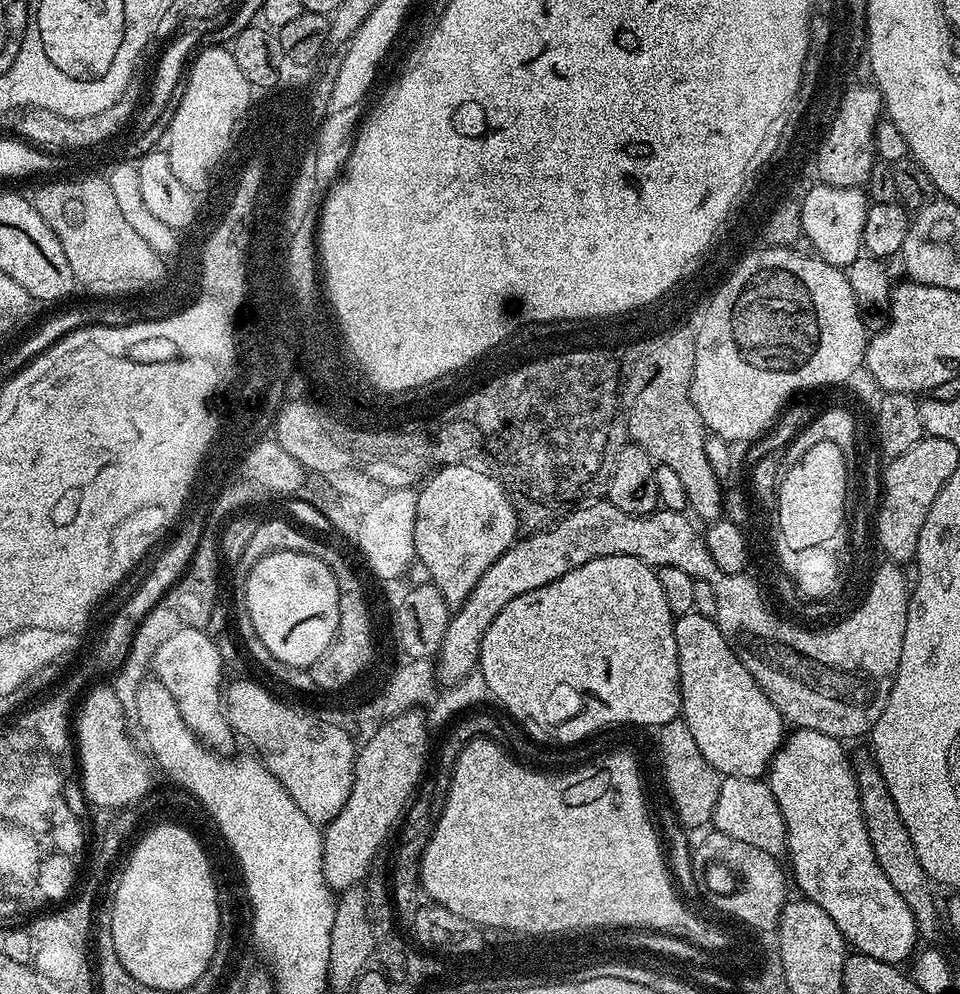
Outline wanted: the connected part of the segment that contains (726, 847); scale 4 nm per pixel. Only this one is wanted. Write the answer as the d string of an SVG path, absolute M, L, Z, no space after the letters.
M715 830L705 831L702 838L704 839L704 856L700 856L700 860L708 866L725 864L740 883L736 892L728 892L721 898L719 907L725 913L740 919L741 925L749 924L752 928L764 928L763 930L775 929L780 923L780 911L784 909L790 896L788 893L790 880L786 872L784 877L784 872L780 869L781 861L754 846L746 846L746 842L736 842L734 838Z

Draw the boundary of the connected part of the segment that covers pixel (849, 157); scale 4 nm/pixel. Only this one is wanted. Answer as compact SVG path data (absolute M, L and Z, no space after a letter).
M871 83L856 84L844 92L836 113L832 116L832 125L827 126L823 133L827 138L821 160L818 163L817 174L819 183L843 188L860 188L867 185L868 175L874 161L877 159L874 146L874 126L882 118L882 101L880 91Z

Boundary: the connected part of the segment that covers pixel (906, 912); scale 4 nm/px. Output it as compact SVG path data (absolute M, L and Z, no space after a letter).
M798 728L789 731L779 752L768 765L766 783L770 786L786 822L786 856L787 859L792 859L791 875L794 877L795 887L797 884L804 891L801 892L803 899L812 900L822 906L822 910L826 910L826 914L834 918L834 926L838 926L845 941L851 947L853 944L856 947L853 949L859 955L900 966L904 959L907 961L913 955L911 952L915 950L916 942L918 943L914 914L898 891L891 886L889 878L886 878L882 867L875 860L864 825L859 786L856 784L857 773L853 765L848 765L844 748L841 741L830 738L830 734L818 734L818 730Z

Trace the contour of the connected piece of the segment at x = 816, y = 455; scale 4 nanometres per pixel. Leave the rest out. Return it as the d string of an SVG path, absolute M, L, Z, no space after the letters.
M818 442L811 450L806 450L798 462L794 462L783 473L779 482L779 518L784 523L784 533L788 544L803 547L814 544L824 536L831 536L840 520L841 500L843 500L843 467L839 452L830 442Z

